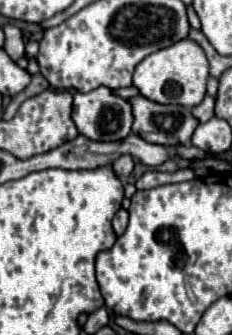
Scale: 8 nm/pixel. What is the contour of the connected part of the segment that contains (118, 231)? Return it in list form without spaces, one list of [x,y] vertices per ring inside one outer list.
[[[119,209],[115,219],[113,219],[113,231],[117,237],[121,237],[125,233],[125,227],[127,227],[127,221],[129,221],[129,215],[125,209]]]

